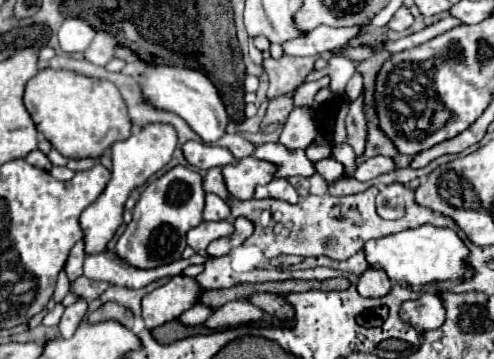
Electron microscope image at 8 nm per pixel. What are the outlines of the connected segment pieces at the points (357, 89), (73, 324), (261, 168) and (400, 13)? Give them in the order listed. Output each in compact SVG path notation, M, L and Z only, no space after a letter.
M355 73L345 88L345 93L346 96L348 96L348 99L350 101L356 100L361 93L362 87L363 87L362 75Z
M78 300L78 302L74 302L72 306L68 306L68 308L64 310L62 320L60 320L60 324L58 324L62 338L70 338L70 336L74 334L74 330L76 330L78 324L82 322L84 314L86 314L86 300Z
M250 156L242 158L236 166L224 166L222 178L230 196L238 200L250 200L254 196L254 188L260 184L268 184L274 178L274 172L274 164Z
M400 8L400 10L396 10L396 14L390 18L390 22L388 22L386 26L388 26L390 30L402 32L402 30L410 28L410 26L412 26L412 22L414 22L414 18L412 18L410 10L408 10L408 8Z

